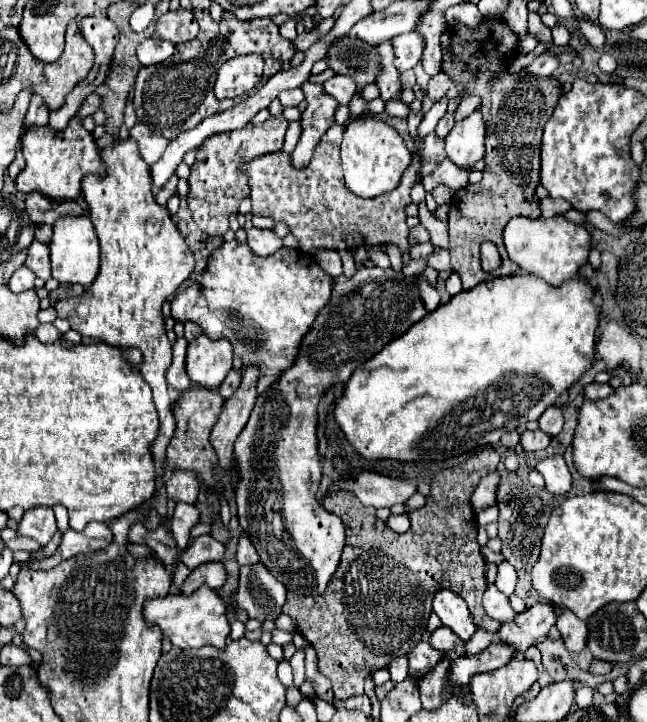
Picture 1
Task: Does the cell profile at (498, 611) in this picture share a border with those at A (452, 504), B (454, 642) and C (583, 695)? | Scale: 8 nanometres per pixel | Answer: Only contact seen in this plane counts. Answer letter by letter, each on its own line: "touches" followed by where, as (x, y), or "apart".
A: touches (484, 608)
B: apart
C: apart

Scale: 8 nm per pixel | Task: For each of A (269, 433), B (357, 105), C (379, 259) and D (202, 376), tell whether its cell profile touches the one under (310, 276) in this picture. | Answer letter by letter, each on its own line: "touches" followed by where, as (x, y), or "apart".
A: touches (309, 328)
B: apart
C: apart
D: touches (218, 338)

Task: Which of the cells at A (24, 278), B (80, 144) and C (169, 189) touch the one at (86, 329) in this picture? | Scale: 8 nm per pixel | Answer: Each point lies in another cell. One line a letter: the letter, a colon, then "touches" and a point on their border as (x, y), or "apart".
A: apart
B: touches (94, 173)
C: touches (158, 202)

